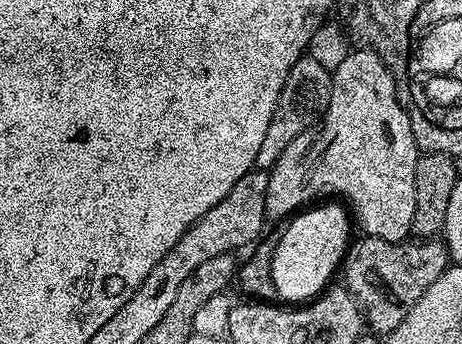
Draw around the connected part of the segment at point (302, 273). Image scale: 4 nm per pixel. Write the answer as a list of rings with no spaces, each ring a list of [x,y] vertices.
[[[313,204],[300,212],[294,213],[288,219],[286,228],[277,238],[277,247],[271,260],[271,277],[275,279],[277,298],[285,304],[305,304],[317,297],[330,285],[329,277],[338,273],[342,265],[347,247],[350,245],[349,222],[351,226],[351,214],[341,204]]]

